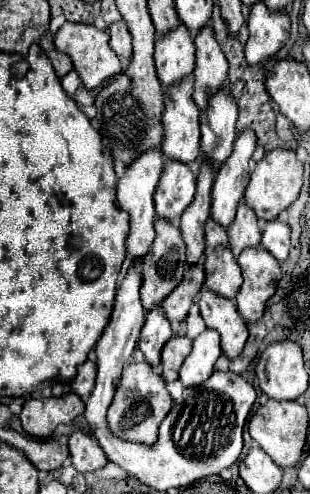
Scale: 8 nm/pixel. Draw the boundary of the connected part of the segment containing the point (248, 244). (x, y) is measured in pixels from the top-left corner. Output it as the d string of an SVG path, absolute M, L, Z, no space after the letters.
M241 204L237 208L237 216L231 224L231 228L227 230L229 234L229 244L233 250L233 256L239 258L239 254L245 248L253 248L261 244L261 226L259 220L255 216L255 212L251 212L251 208L247 208L245 204Z

